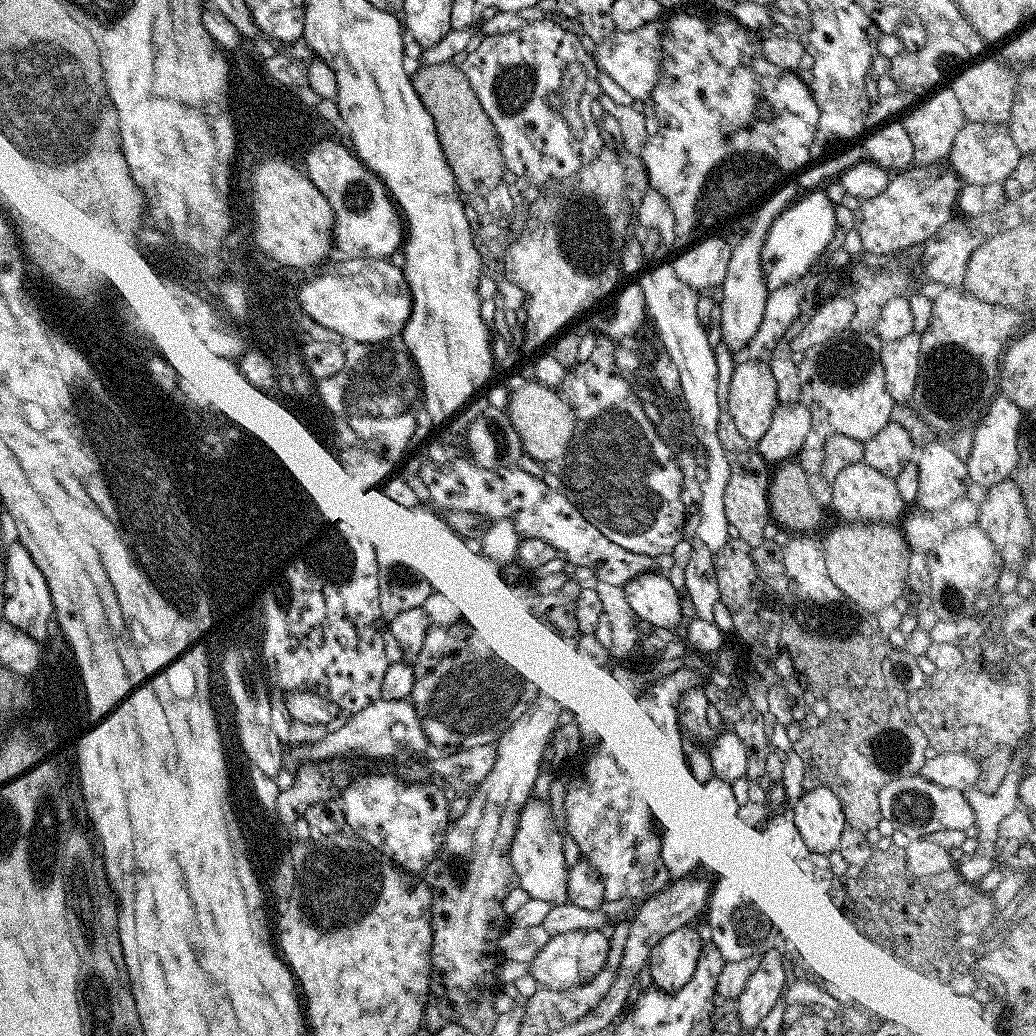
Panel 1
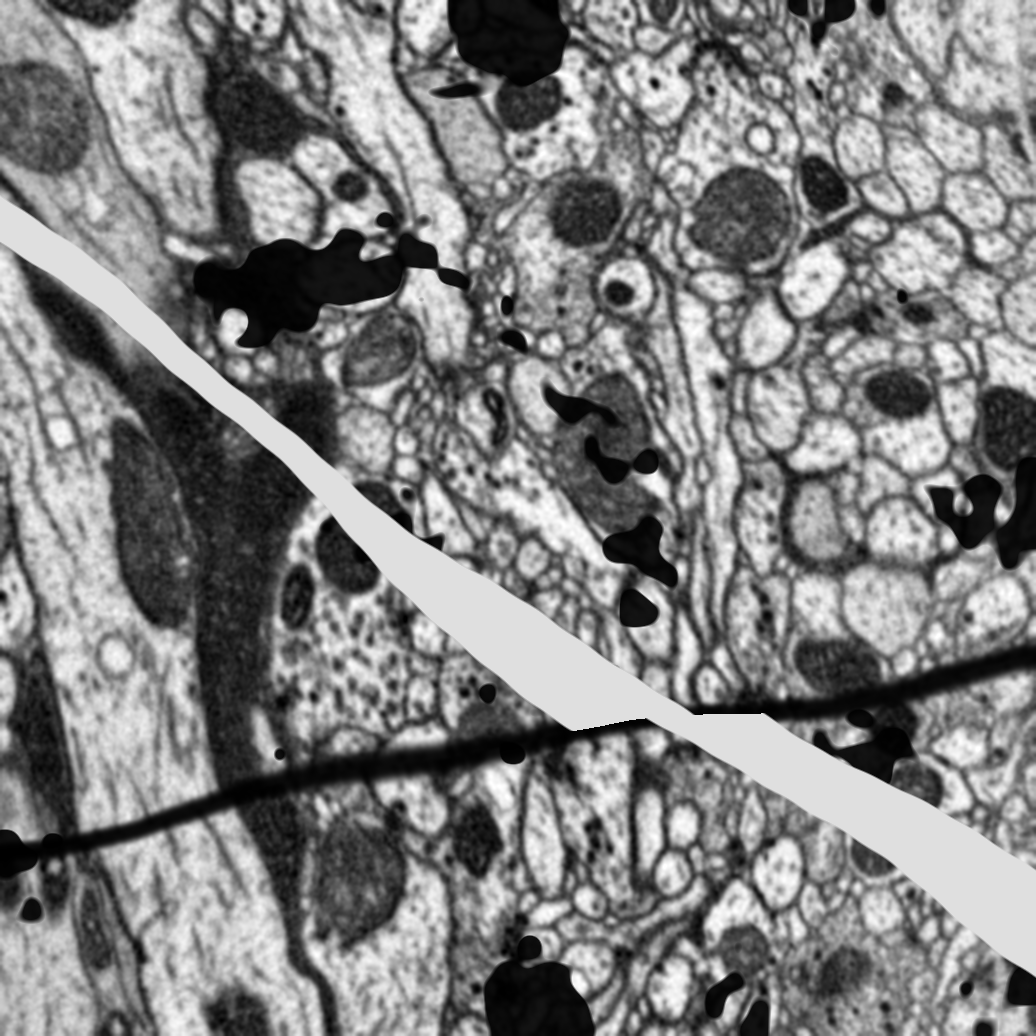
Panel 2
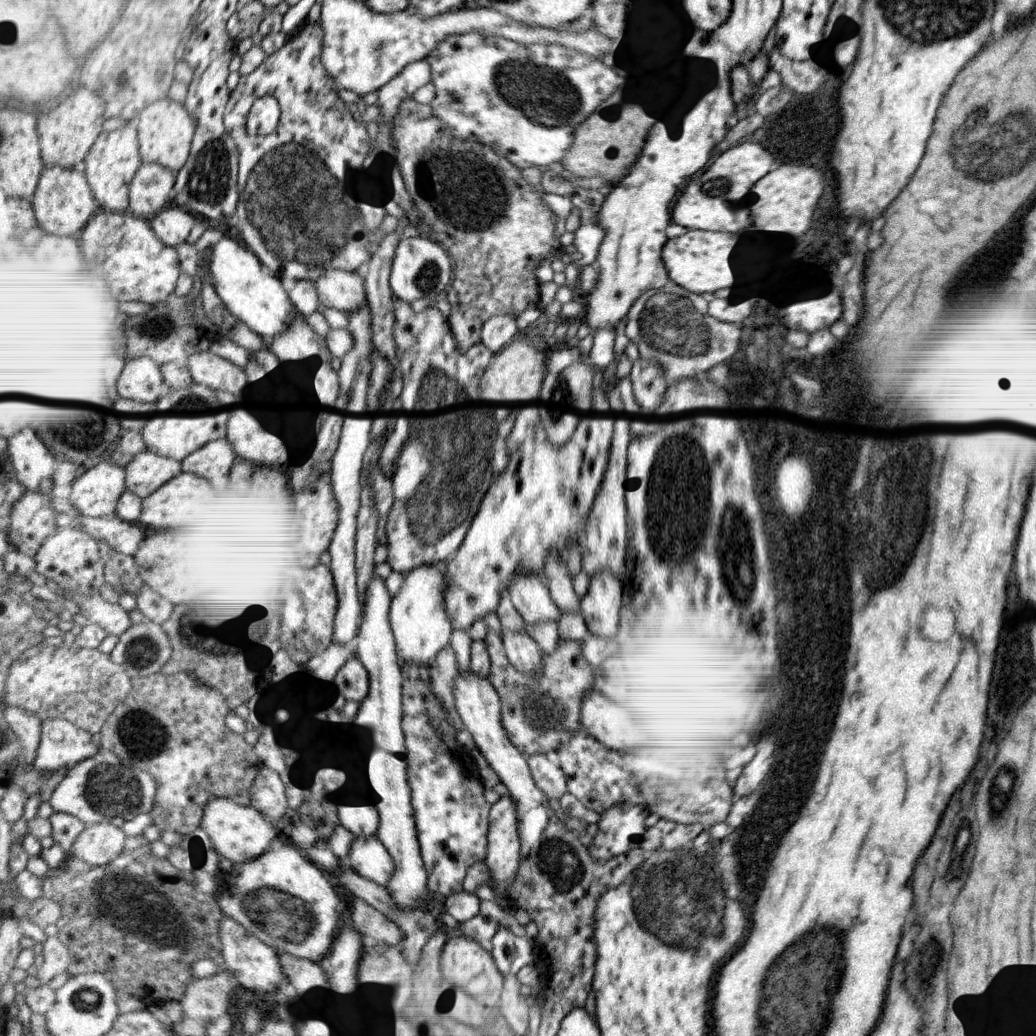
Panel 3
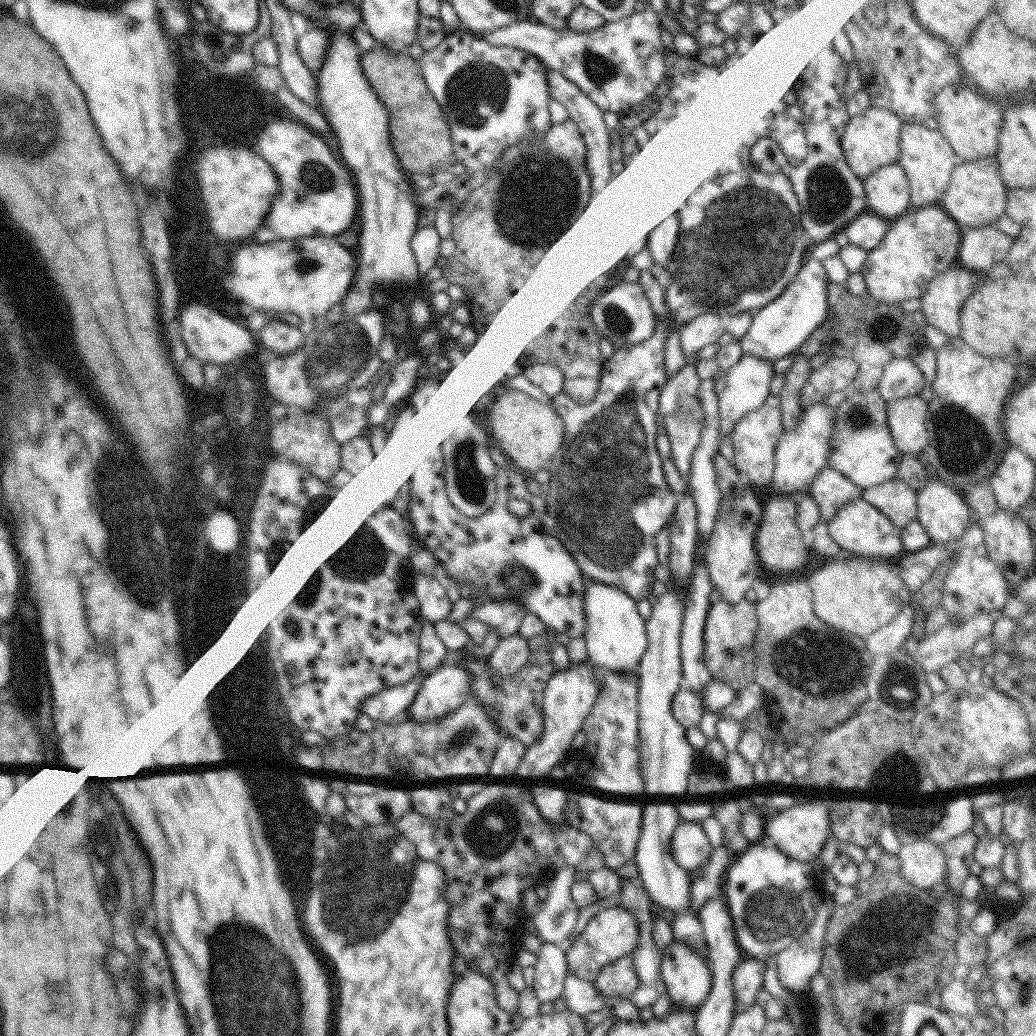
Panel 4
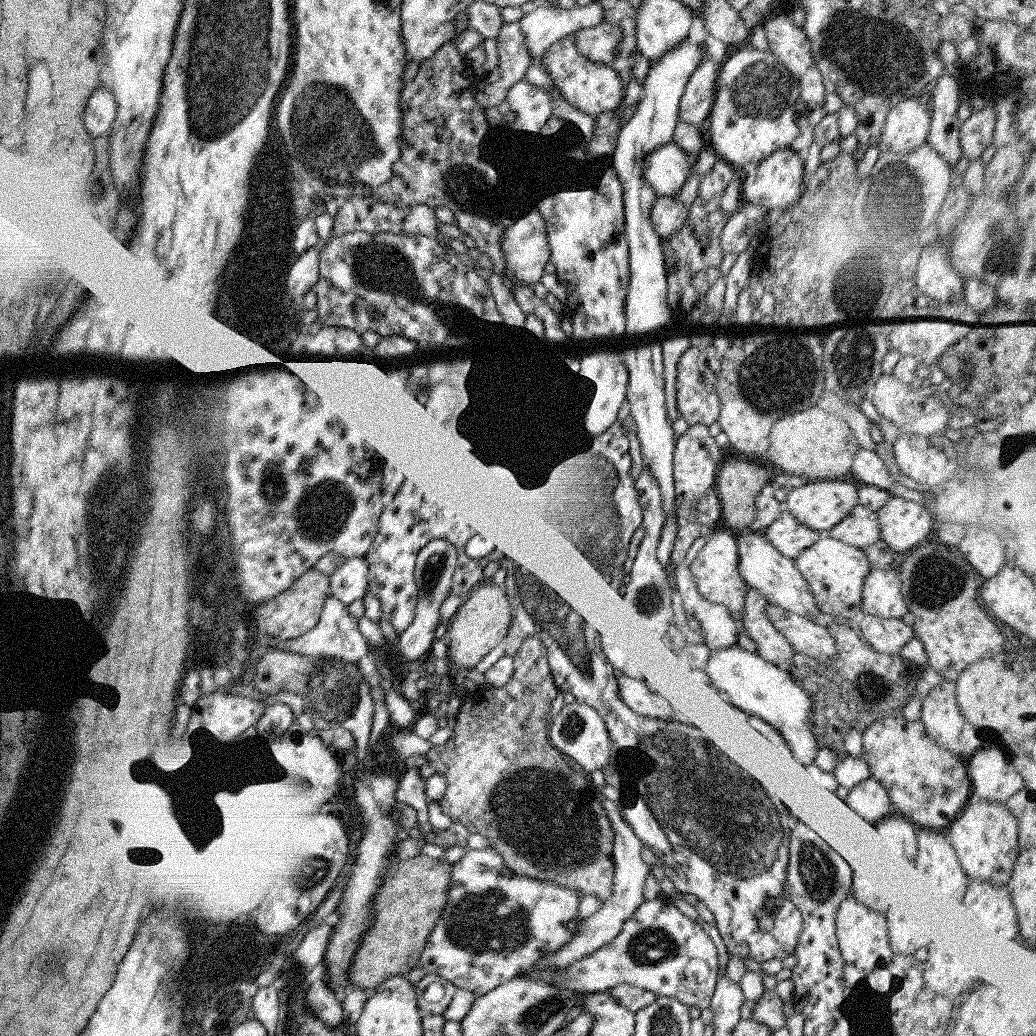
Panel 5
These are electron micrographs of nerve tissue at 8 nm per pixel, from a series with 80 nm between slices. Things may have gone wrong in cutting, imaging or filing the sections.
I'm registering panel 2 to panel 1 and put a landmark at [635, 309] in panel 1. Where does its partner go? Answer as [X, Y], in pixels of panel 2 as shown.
[652, 303]

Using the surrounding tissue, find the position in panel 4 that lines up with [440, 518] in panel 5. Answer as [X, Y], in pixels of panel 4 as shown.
[470, 535]

